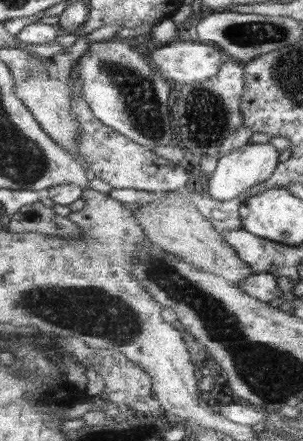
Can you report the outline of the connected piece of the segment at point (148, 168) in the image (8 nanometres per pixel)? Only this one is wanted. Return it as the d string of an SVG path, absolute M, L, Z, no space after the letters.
M73 83L72 113L78 119L81 137L78 140L78 153L88 163L90 173L99 177L113 188L136 189L151 192L177 192L189 183L187 171L174 161L157 152L131 141L121 133L105 125L91 109L90 103L83 97L81 85Z

